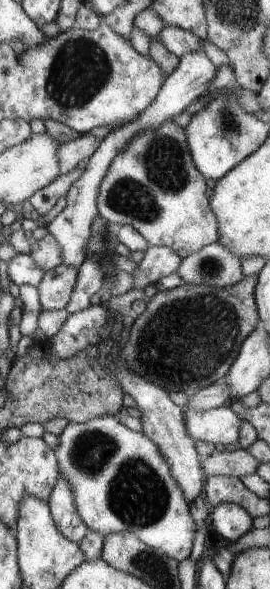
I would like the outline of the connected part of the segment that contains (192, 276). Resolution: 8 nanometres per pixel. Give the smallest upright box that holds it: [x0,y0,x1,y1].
[176,242,243,287]

